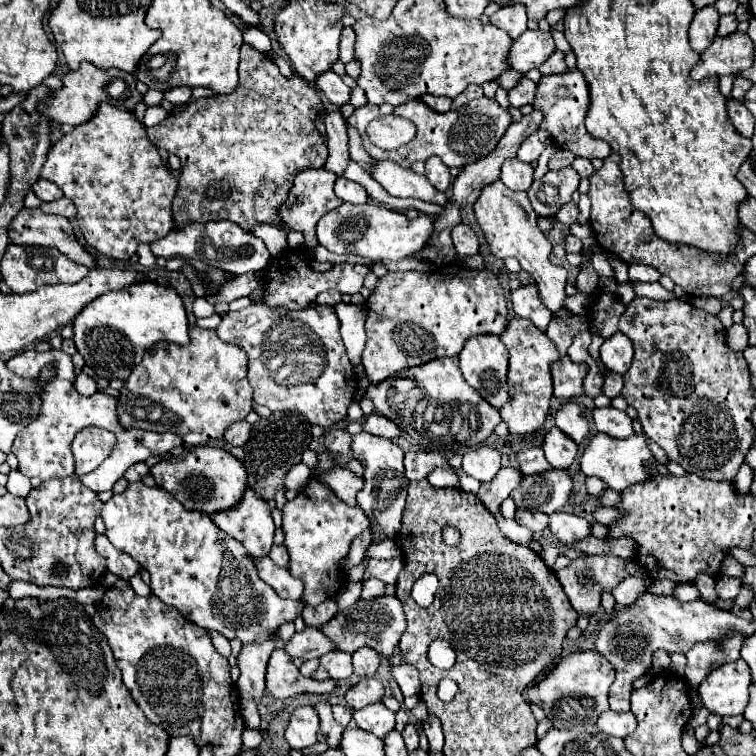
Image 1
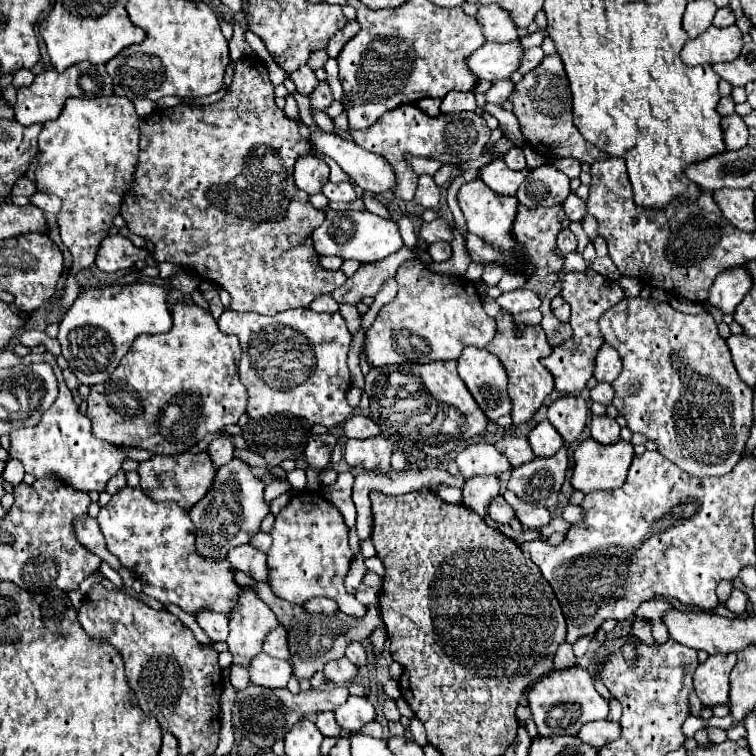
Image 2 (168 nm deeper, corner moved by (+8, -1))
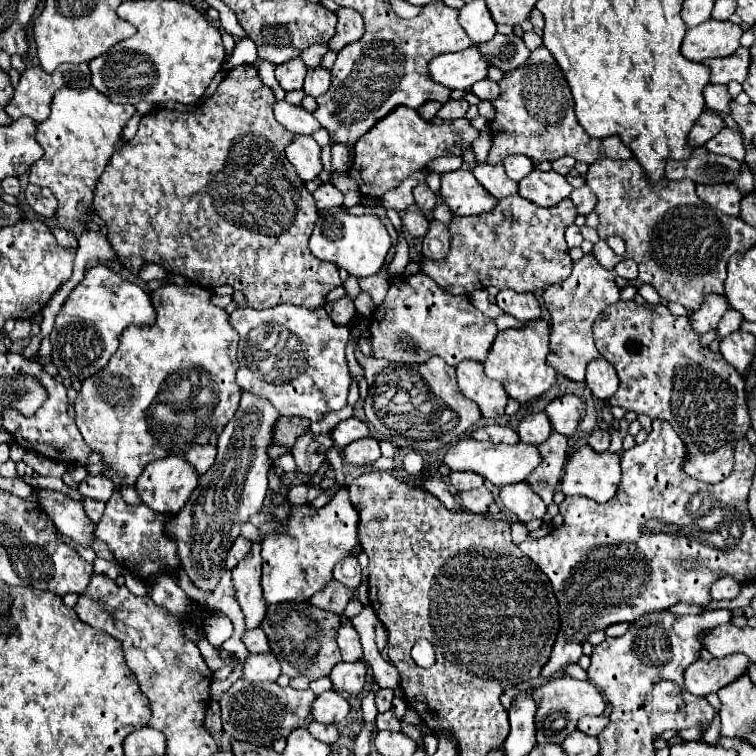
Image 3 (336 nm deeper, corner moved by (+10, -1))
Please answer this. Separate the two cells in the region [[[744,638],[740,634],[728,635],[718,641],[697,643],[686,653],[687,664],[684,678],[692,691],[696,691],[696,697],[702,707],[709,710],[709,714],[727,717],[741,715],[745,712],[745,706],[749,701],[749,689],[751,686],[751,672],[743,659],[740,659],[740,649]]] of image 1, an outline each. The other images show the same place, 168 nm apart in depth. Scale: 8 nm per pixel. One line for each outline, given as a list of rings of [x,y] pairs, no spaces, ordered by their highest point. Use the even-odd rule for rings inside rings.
[[[740,634],[728,635],[718,641],[697,643],[686,653],[687,664],[684,678],[692,691],[697,691],[700,683],[714,669],[740,659],[740,649],[744,638]]]
[[[743,659],[714,669],[697,688],[696,697],[709,714],[727,717],[741,715],[749,701],[751,672]]]

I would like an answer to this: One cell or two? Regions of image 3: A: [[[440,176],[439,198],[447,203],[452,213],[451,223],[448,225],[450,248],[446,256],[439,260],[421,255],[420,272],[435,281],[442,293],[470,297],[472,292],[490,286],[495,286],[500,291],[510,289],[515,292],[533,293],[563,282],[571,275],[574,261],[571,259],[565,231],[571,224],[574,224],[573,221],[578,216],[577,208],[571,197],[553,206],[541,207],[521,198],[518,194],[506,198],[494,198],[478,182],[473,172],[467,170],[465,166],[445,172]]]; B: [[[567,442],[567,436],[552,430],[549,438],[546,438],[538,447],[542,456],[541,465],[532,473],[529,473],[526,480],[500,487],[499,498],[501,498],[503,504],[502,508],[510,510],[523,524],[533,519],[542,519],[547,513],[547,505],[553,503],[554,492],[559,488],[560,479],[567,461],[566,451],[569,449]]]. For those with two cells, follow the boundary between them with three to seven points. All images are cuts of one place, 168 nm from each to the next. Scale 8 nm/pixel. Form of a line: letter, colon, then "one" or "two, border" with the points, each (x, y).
A: two, border (498, 199), (491, 209), (482, 213), (475, 215), (452, 215)
B: two, border (526, 480), (536, 493), (546, 505)

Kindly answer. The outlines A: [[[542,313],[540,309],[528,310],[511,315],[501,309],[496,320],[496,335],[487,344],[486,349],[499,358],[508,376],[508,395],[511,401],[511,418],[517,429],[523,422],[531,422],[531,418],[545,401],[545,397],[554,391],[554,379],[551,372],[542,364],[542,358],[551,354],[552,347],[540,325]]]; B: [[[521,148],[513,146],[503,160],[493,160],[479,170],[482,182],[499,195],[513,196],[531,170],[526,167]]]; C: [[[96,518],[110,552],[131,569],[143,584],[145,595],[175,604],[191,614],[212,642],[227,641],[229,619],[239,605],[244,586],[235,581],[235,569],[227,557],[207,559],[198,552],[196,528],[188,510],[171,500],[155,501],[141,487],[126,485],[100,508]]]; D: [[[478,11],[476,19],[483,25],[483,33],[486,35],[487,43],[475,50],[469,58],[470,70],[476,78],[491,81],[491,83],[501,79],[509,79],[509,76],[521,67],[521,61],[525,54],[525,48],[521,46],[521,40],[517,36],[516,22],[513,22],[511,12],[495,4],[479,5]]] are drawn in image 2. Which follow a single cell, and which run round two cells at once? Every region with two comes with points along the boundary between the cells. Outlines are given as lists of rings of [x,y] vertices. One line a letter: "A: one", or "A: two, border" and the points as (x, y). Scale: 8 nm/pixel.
A: two, border (513, 315), (512, 318), (516, 322), (539, 325)
B: two, border (503, 160), (512, 169), (523, 169), (526, 167)
C: two, border (194, 616), (200, 611), (210, 610), (222, 613), (228, 619)
D: two, border (518, 37), (504, 42), (487, 42)

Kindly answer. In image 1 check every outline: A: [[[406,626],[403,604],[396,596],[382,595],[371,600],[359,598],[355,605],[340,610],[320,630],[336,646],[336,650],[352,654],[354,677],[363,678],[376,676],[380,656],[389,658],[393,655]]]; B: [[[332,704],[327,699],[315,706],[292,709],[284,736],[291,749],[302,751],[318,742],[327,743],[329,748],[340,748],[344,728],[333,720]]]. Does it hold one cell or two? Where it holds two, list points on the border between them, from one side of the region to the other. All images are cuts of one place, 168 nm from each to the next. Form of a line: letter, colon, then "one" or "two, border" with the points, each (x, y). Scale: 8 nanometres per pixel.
A: two, border (351, 653), (357, 648), (370, 647), (380, 655)
B: two, border (315, 706), (314, 708), (319, 720), (318, 741)

